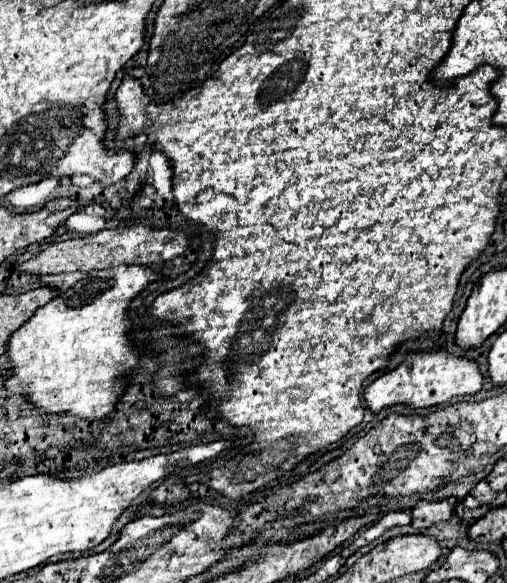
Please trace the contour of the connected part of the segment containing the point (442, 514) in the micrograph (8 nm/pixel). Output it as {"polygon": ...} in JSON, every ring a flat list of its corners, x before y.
{"polygon":[[444,499,438,503,428,503,428,501,420,501,414,509,412,509,412,527,414,529,428,529,440,521,448,521,454,513,456,507,456,499]]}

